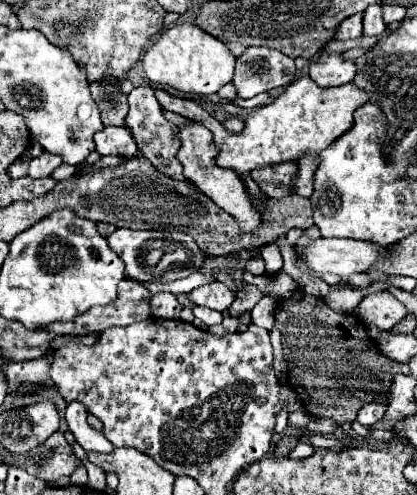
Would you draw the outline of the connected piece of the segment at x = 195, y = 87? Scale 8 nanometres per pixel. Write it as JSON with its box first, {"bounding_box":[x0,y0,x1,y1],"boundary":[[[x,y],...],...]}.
{"bounding_box":[143,23,235,95],"boundary":[[[179,23],[165,29],[143,57],[143,69],[155,83],[175,87],[185,93],[211,95],[217,93],[225,83],[233,79],[235,57],[233,53],[213,35],[205,33],[193,23]]]}

